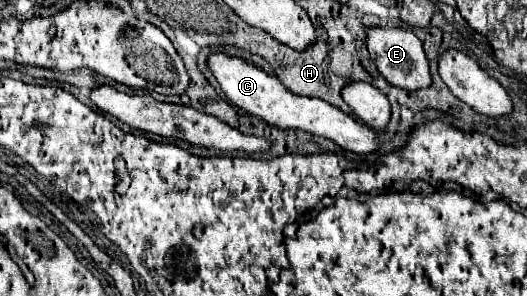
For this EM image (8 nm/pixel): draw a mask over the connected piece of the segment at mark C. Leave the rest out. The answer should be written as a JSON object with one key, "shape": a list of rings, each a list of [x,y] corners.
{"shape":[[[212,53],[206,59],[206,65],[210,73],[216,77],[220,89],[224,95],[240,109],[244,109],[248,115],[260,117],[266,123],[280,127],[280,129],[300,129],[308,131],[312,135],[328,137],[342,149],[354,151],[354,153],[370,153],[374,151],[376,145],[376,133],[368,127],[362,127],[356,119],[340,111],[338,107],[316,99],[316,97],[302,97],[292,91],[288,91],[274,75],[264,73],[258,65],[248,63],[242,57],[236,55],[224,55],[224,53]]]}

